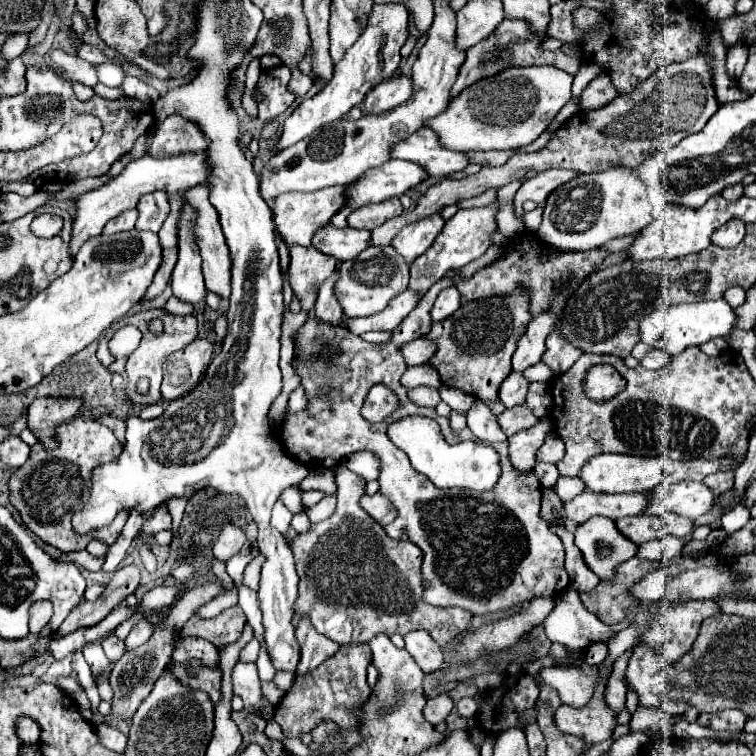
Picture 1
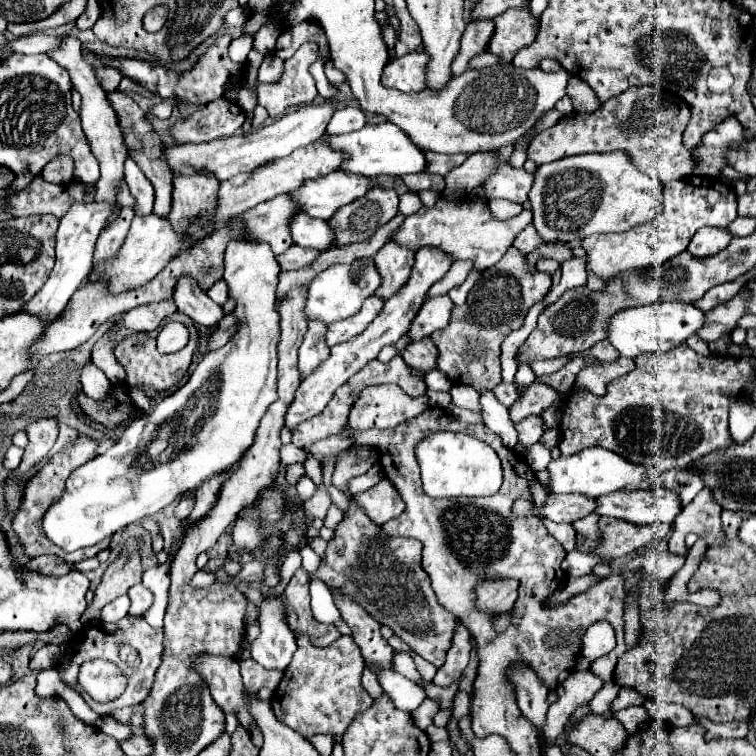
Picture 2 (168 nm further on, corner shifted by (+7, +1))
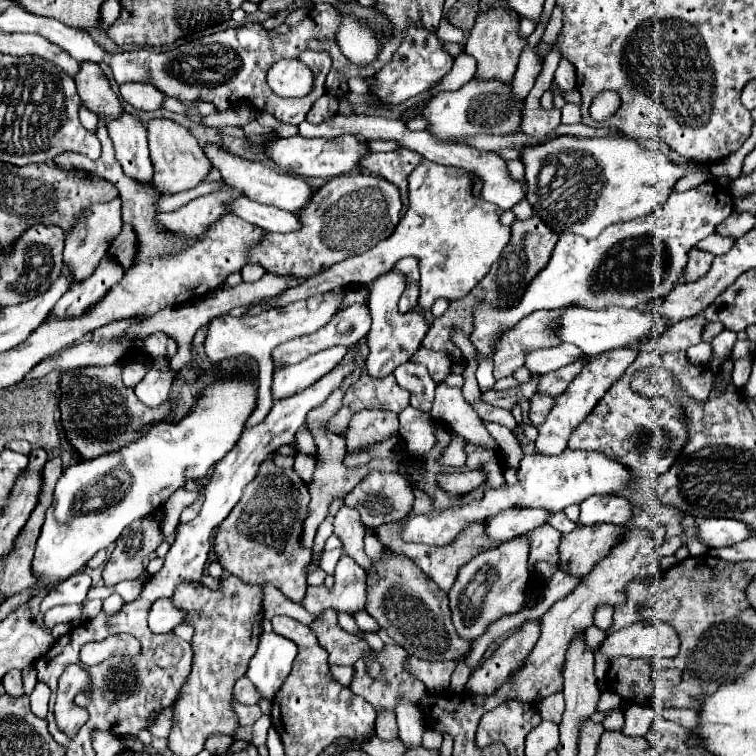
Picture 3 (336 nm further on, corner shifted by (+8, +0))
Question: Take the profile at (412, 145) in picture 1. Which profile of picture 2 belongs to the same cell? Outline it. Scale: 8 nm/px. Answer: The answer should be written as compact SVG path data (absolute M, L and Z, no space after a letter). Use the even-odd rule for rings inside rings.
M381 122L381 124L367 124L363 130L351 132L351 134L341 134L341 136L329 136L327 146L333 150L339 150L345 154L343 166L339 170L359 174L359 176L405 176L405 174L415 174L425 170L425 158L421 154L421 148L417 148L403 130L399 130L391 122Z

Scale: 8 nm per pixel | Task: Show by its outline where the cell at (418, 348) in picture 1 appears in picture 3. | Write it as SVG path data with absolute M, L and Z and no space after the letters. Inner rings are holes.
M420 347L420 349L410 357L410 361L412 361L412 363L426 365L430 377L432 377L436 383L442 383L444 377L450 373L448 355L446 355L446 353L438 353L438 351L430 351L430 349L426 349L426 347Z

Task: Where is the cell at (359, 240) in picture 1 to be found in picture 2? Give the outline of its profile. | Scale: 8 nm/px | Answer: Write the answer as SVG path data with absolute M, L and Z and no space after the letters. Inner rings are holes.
M299 212L295 218L291 218L291 238L303 248L327 250L333 242L333 232L325 220L317 220Z

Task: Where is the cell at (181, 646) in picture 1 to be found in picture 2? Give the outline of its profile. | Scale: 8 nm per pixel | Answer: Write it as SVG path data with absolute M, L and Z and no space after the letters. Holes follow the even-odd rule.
M201 654L195 658L195 670L205 678L213 700L225 714L235 714L241 726L245 726L247 730L257 728L251 712L247 712L247 696L237 660Z

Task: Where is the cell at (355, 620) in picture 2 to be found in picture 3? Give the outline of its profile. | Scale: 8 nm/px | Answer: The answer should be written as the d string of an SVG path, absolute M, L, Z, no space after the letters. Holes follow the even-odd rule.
M342 555L334 571L334 585L308 587L302 607L314 615L322 613L328 607L334 611L354 615L364 609L364 603L366 603L366 573L352 557Z

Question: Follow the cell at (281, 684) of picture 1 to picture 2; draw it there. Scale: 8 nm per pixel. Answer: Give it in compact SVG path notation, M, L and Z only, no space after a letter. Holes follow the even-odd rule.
M251 658L241 662L241 678L245 684L245 690L249 692L259 692L263 686L269 690L275 690L277 684L281 682L281 672L277 670L265 670L263 666L255 666Z

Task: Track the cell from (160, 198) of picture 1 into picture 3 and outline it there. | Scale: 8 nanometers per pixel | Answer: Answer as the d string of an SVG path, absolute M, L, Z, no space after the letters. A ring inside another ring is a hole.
M124 113L116 121L108 121L108 135L114 145L114 153L124 173L138 181L140 185L152 185L152 161L148 155L148 139L144 123L132 115Z

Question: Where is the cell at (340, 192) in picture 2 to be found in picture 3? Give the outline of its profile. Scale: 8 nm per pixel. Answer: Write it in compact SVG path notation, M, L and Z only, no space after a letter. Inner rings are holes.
M206 145L204 153L208 155L212 167L220 169L222 179L226 179L232 187L238 187L246 197L264 203L264 205L274 205L278 209L286 209L286 211L294 211L300 213L312 199L316 189L302 177L290 177L290 175L278 175L274 169L266 167L262 161L246 161L240 157L232 157L228 153L224 153L222 149L218 149L216 145Z

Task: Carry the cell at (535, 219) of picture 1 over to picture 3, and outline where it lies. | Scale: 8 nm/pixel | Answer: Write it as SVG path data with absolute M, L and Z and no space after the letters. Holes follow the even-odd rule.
M424 161L410 173L408 189L410 189L410 209L400 219L400 223L396 225L394 233L388 239L376 243L372 249L360 255L348 257L332 265L328 271L316 277L308 277L306 283L286 291L282 297L264 301L262 307L254 305L246 315L252 317L272 307L282 307L290 301L306 299L340 285L350 285L350 283L364 285L370 279L382 275L382 271L390 271L396 265L396 261L404 257L416 257L419 261L418 305L422 309L432 309L434 301L440 297L450 301L466 297L486 275L490 265L500 257L502 249L508 245L510 227L500 223L498 207L482 199L480 195L482 185L478 183L478 179L474 179L474 175L466 175L466 171L454 171L454 167L442 167L438 163Z

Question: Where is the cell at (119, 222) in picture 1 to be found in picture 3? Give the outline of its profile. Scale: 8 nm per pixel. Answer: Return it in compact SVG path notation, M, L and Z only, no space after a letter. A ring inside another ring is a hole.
M106 253L88 279L78 281L76 285L70 287L70 291L66 295L62 295L62 299L56 303L50 317L52 315L58 315L58 317L80 315L82 311L86 311L84 307L98 303L98 299L102 299L102 295L114 283L118 283L122 279L122 275L124 275L124 269L118 263L118 259L114 259L112 255Z

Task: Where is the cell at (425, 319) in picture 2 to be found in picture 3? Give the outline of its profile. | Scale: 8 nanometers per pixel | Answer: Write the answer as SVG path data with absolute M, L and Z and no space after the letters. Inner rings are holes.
M392 269L392 271L376 277L374 281L370 281L368 287L370 287L368 307L370 307L370 315L372 315L372 329L368 333L370 355L368 355L366 371L372 377L384 377L384 375L390 375L394 371L394 367L398 367L400 363L406 363L410 359L410 355L420 347L424 335L428 333L430 323L427 322L422 312L413 311L398 315L396 300L399 300L406 287L406 277L402 273Z

